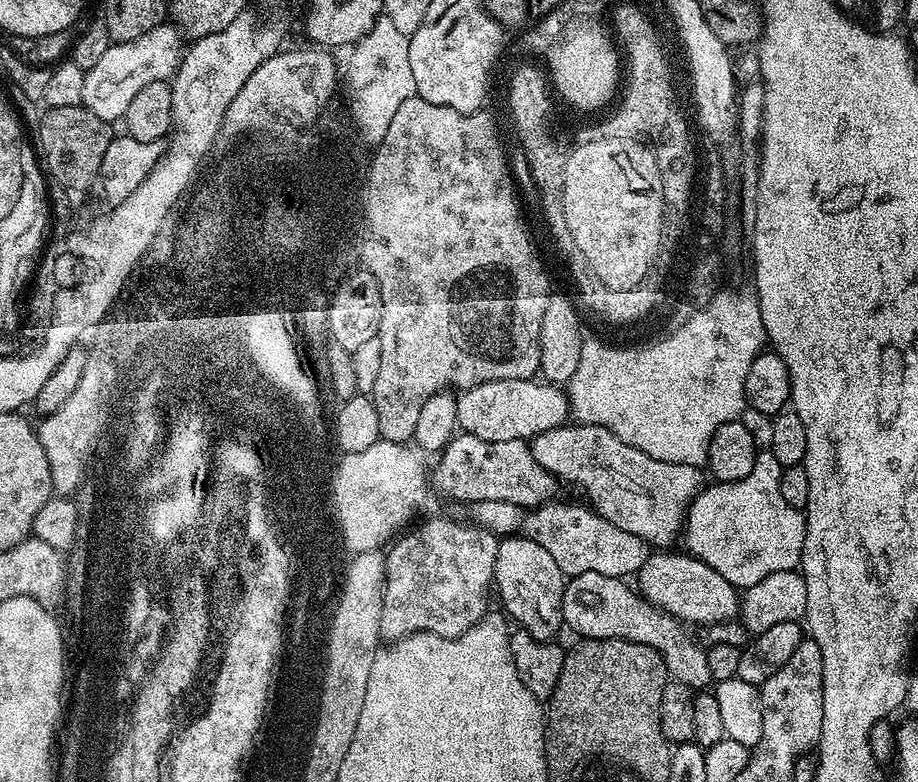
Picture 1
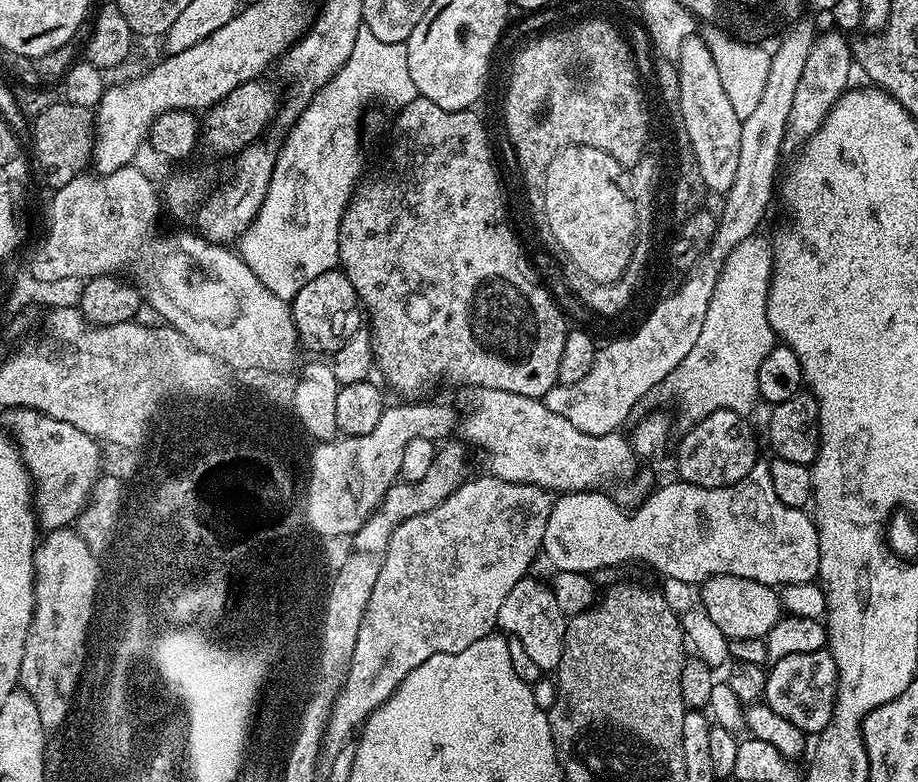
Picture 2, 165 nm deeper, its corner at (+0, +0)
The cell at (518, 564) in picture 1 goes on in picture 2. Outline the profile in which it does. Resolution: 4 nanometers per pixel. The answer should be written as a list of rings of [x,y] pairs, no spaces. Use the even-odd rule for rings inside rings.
[[[525,578],[518,581],[514,590],[496,619],[497,625],[511,639],[522,642],[527,656],[540,667],[541,673],[555,673],[556,667],[562,662],[564,653],[564,635],[568,629],[568,620],[563,610],[558,606],[558,598],[554,598],[551,587],[540,580]]]

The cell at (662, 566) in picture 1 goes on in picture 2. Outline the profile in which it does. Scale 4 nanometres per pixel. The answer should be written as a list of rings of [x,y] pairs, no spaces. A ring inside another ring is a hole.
[[[712,576],[704,581],[699,592],[699,603],[704,604],[711,621],[729,641],[767,637],[768,632],[782,617],[781,597],[771,584],[737,576]]]

